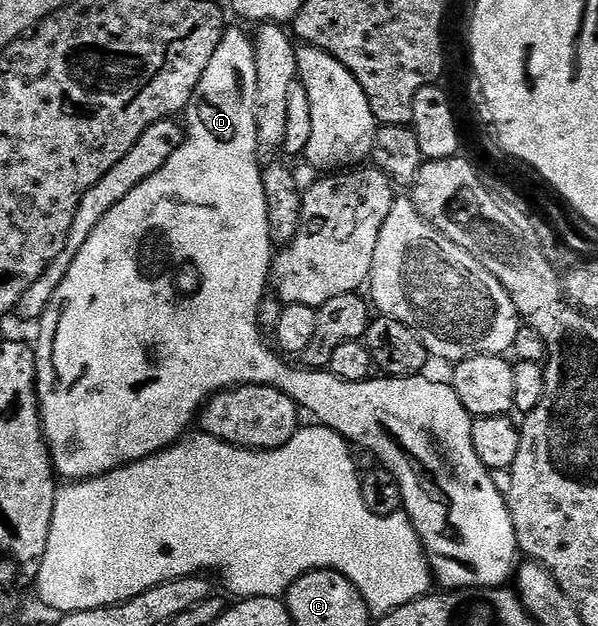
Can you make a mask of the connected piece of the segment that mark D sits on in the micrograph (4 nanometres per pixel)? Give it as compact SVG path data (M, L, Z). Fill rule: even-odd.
M225 41L218 45L218 49L214 53L214 57L210 61L210 65L206 65L206 73L202 73L202 81L196 86L196 92L192 95L192 101L186 108L186 116L188 115L188 127L186 123L186 134L183 143L178 150L170 157L170 161L166 161L166 165L162 165L162 169L158 173L154 173L150 177L146 177L146 181L142 181L142 185L138 185L126 193L126 197L122 197L122 201L118 205L114 205L114 209L110 209L106 213L106 217L102 217L102 221L94 224L90 237L86 241L86 245L82 245L82 249L78 253L78 257L74 257L74 261L70 265L70 269L66 273L66 277L62 277L62 285L58 285L58 289L54 293L54 297L48 306L48 315L60 315L56 319L56 332L52 335L52 351L48 347L42 345L36 347L36 389L40 396L40 422L44 425L44 437L48 441L48 450L52 452L52 465L56 468L56 474L64 481L79 481L81 479L93 479L95 475L104 475L107 471L113 471L124 466L125 463L136 463L139 459L144 459L148 455L156 455L159 451L164 451L167 447L171 447L173 443L181 438L182 433L188 426L193 426L194 420L197 418L198 412L203 408L204 404L217 395L220 391L226 391L230 387L248 387L254 385L262 385L263 387L277 387L282 393L286 393L296 402L297 408L301 412L313 415L317 424L326 426L331 431L336 431L341 437L347 439L349 444L355 445L357 448L374 453L380 459L381 464L392 474L398 481L398 485L402 489L402 501L404 502L402 511L407 515L408 520L412 523L420 543L424 546L425 552L430 559L430 570L437 584L441 583L444 589L475 589L478 587L503 587L513 578L514 572L518 567L518 548L516 545L516 534L514 533L514 523L510 517L510 509L508 508L508 500L505 492L495 483L493 476L488 468L482 465L482 461L478 457L478 453L474 449L474 441L472 440L472 421L473 416L468 414L467 409L462 405L462 401L458 401L458 393L447 382L435 383L432 379L424 379L423 374L409 375L407 379L394 379L391 377L369 377L363 379L361 383L354 381L342 381L337 375L332 374L327 369L305 369L303 366L291 367L271 346L270 348L264 344L265 336L262 334L259 311L260 303L264 300L264 296L270 287L270 276L272 274L272 260L274 258L274 248L270 241L270 225L268 224L268 210L266 209L266 193L264 192L264 176L262 174L262 163L256 160L256 155L260 151L260 142L258 141L258 133L256 132L256 82L258 81L258 73L256 72L256 62L254 61L254 53L244 44L231 43Z

